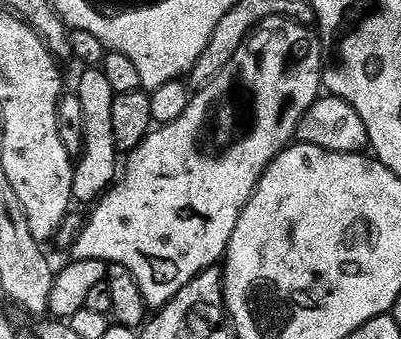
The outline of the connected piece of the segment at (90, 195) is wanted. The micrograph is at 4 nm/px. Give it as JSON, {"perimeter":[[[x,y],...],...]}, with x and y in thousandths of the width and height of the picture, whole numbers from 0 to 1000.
{"perimeter":[[[247,198],[214,201],[187,254],[200,316],[207,319],[204,448],[185,496],[180,563],[185,590],[200,602],[234,602],[282,543],[297,510],[297,442],[279,383],[279,324],[289,274]]]}

